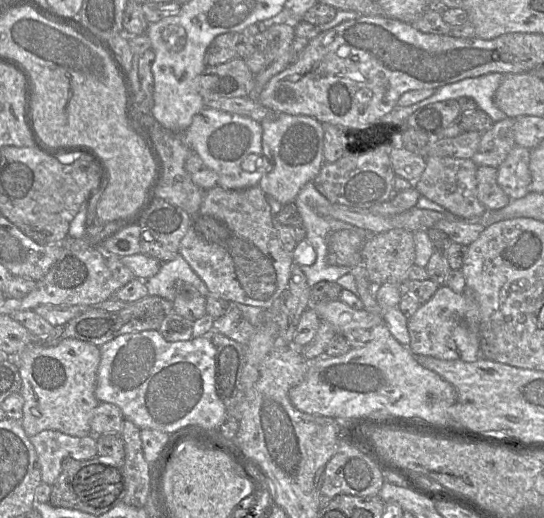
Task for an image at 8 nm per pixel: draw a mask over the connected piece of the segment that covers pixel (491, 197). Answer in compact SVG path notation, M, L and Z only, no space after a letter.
M479 166L476 171L476 193L486 210L499 210L512 200L497 183L497 168Z

